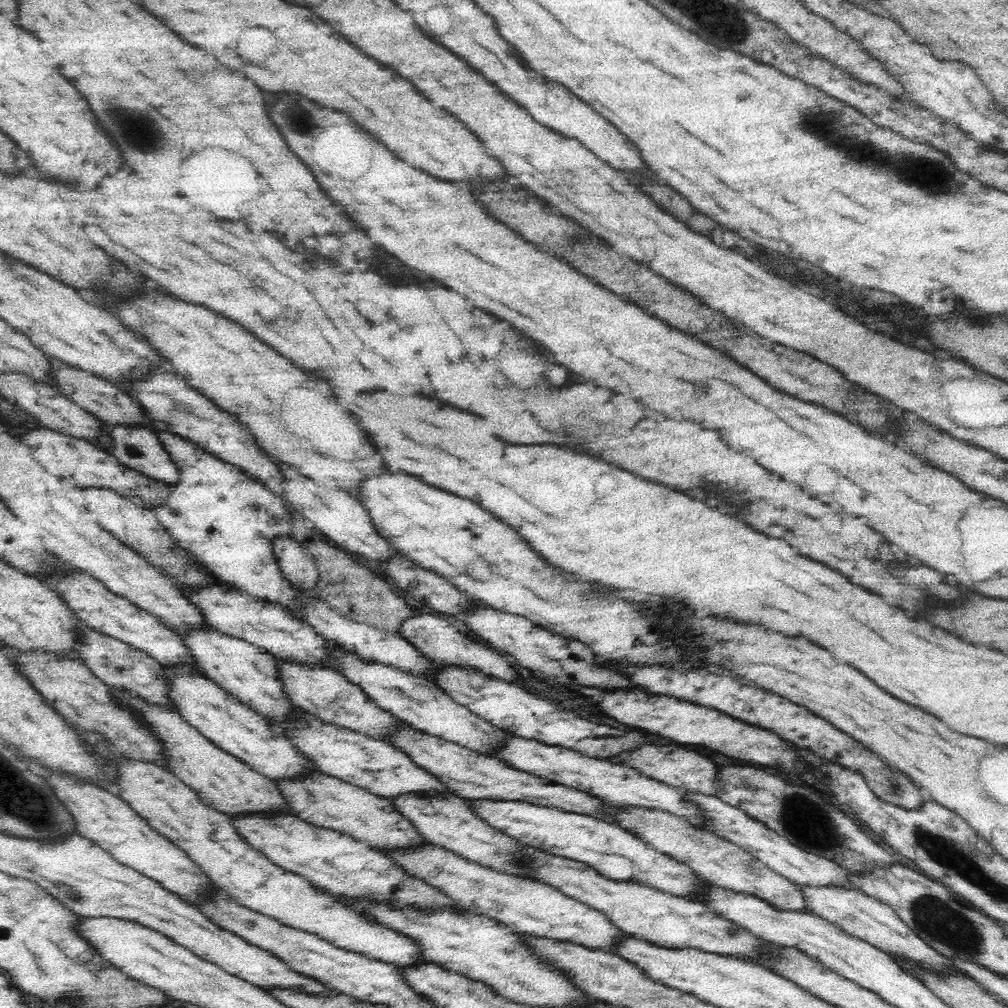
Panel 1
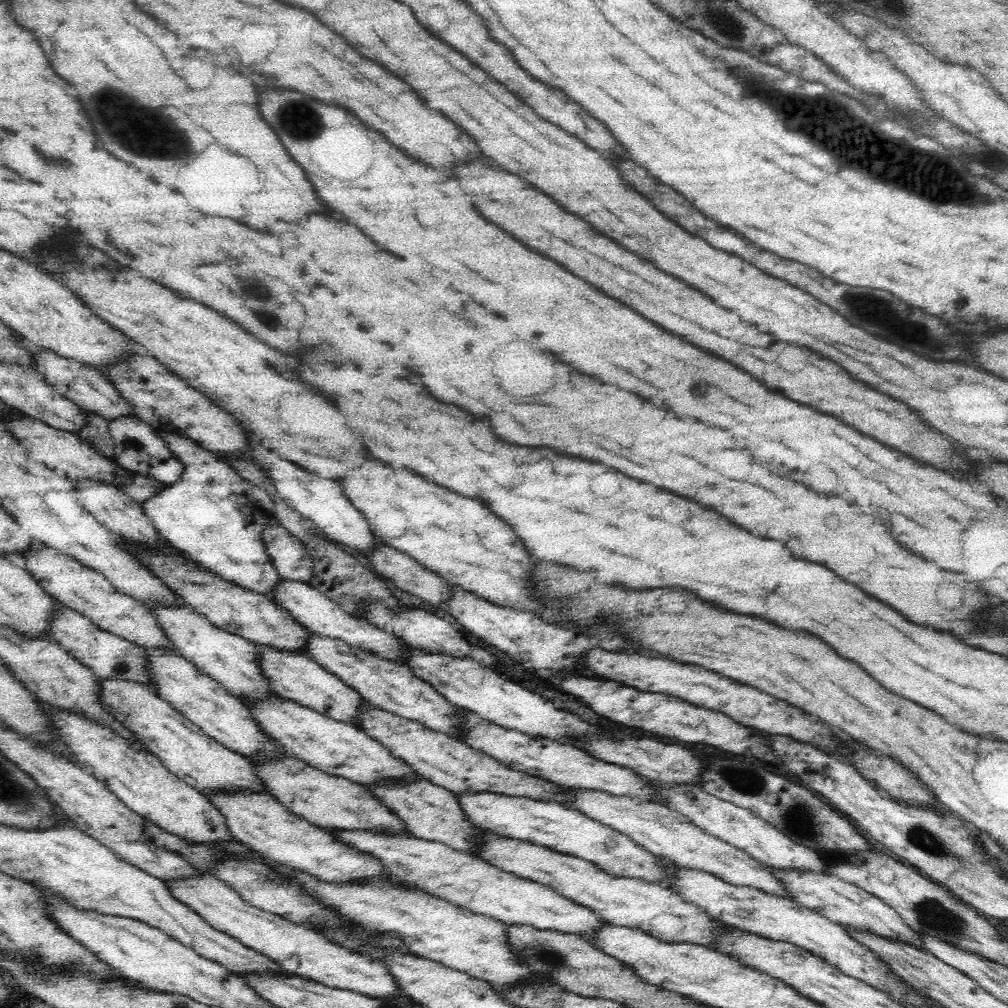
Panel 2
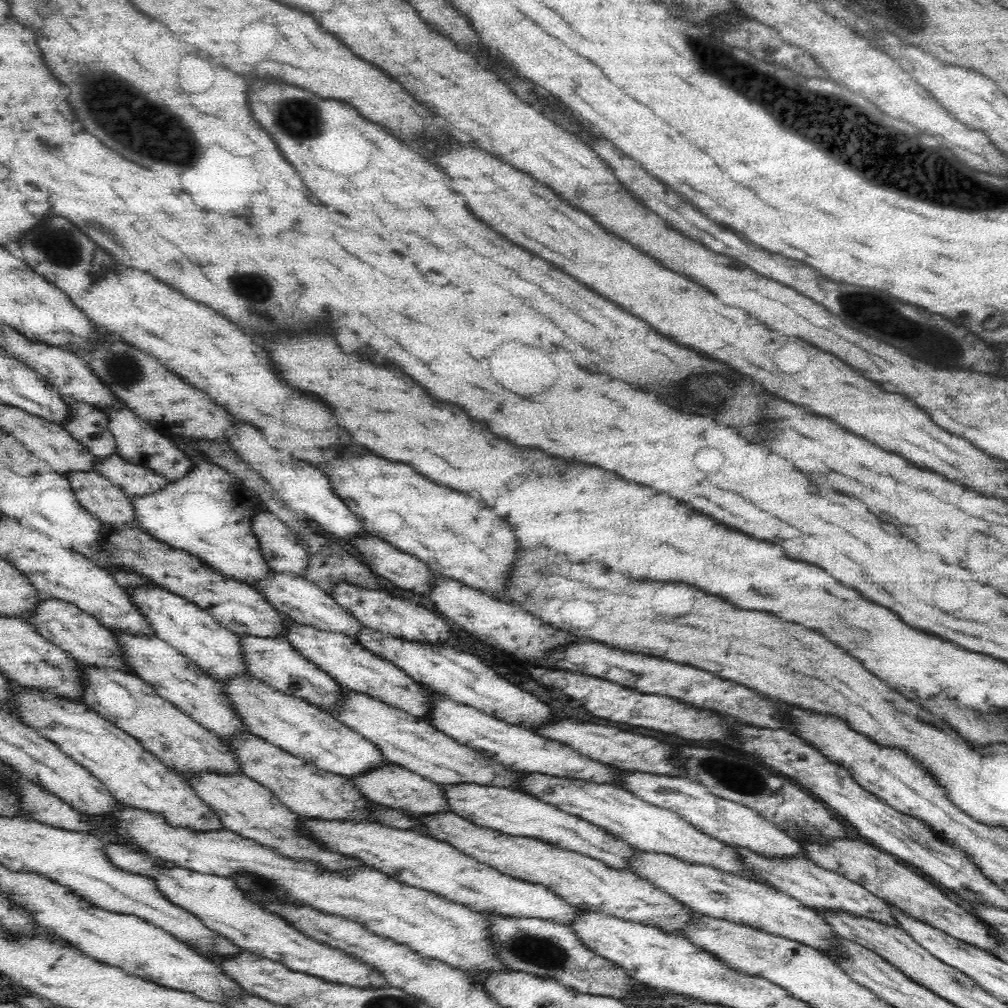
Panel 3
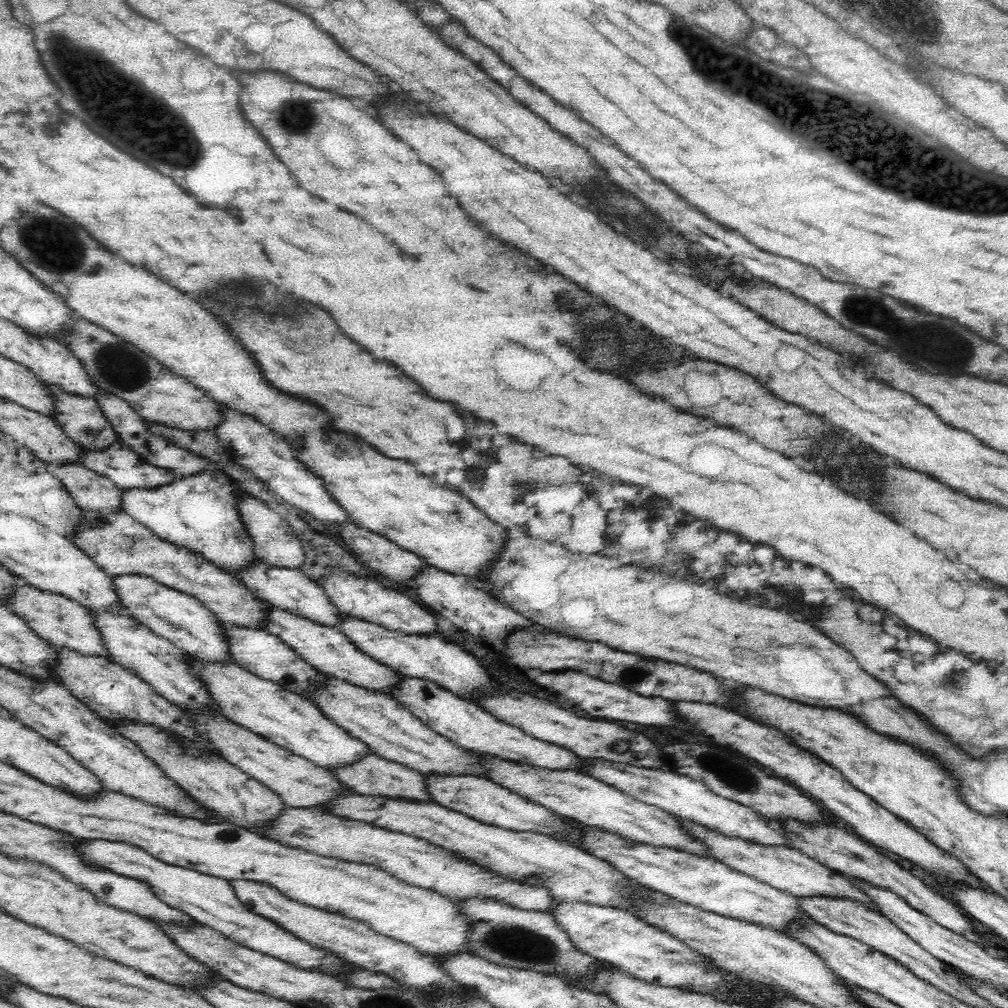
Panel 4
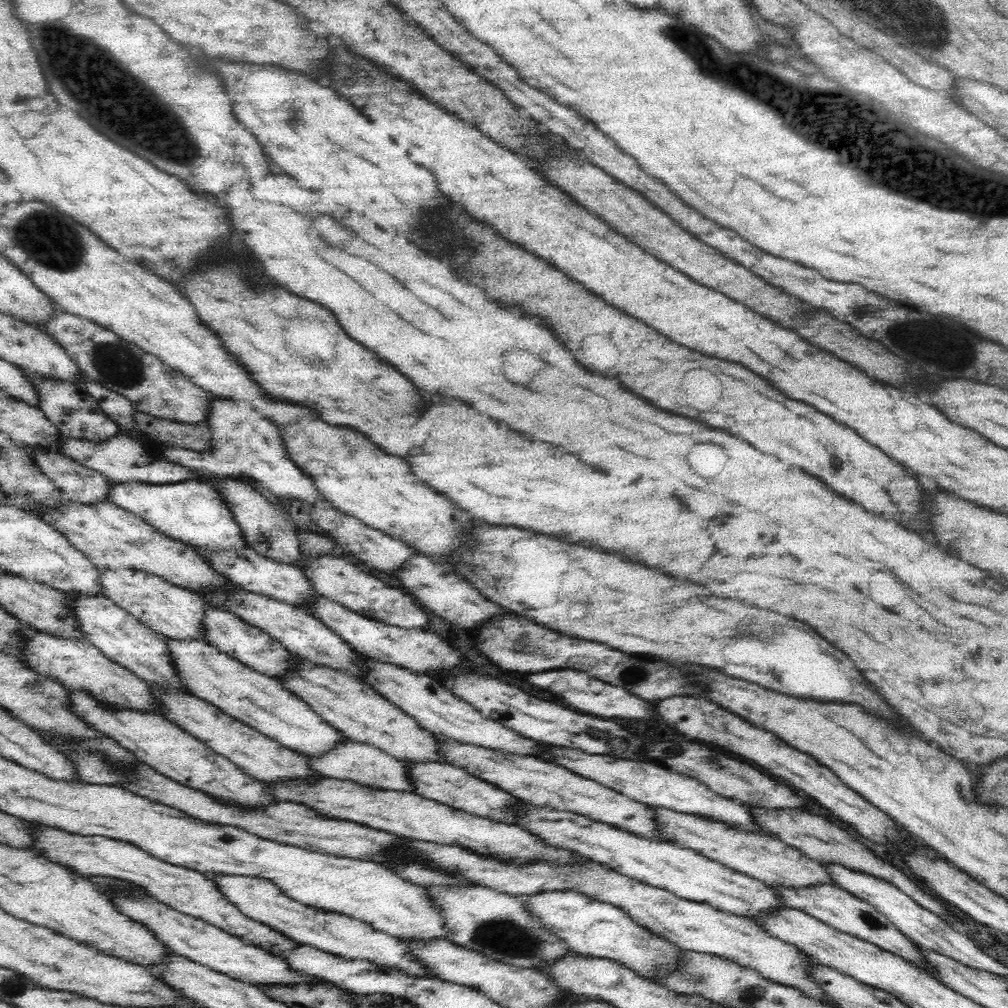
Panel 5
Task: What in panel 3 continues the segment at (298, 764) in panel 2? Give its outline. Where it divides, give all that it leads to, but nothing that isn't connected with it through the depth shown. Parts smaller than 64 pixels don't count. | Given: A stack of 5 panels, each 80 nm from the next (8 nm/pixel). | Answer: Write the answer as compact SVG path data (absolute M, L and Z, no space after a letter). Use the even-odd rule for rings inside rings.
M250 732L234 735L228 745L238 757L244 775L268 788L284 807L300 818L356 823L378 822L372 815L377 804L360 795L360 790L356 789L350 779L320 770L312 763L292 756Z

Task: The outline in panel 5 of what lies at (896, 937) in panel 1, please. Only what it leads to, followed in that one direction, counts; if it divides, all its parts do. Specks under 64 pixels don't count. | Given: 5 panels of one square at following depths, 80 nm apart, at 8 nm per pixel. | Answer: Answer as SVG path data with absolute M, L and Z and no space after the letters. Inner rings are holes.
M655 808L655 810L659 832L664 834L668 841L677 846L694 850L707 856L710 860L716 860L736 872L756 878L770 887L790 887L792 889L803 889L816 885L838 887L822 863L812 860L800 850L787 846L777 838L748 834L738 829L726 827L720 822L679 814L664 808Z

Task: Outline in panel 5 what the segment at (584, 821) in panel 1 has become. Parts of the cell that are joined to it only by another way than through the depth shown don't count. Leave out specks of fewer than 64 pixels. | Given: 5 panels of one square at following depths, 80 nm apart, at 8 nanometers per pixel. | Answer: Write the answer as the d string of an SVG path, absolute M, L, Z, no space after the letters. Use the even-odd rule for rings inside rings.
M410 763L407 764L412 777L412 785L416 785L416 795L427 800L434 800L455 810L466 812L471 816L500 822L507 825L518 825L522 816L526 816L526 804L512 794L475 778L464 768L448 763Z

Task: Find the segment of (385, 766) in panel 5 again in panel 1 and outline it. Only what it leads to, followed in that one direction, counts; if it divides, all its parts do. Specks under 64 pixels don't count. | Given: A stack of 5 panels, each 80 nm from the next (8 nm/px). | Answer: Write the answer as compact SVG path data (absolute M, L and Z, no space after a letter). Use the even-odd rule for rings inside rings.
M412 795L396 797L392 802L396 806L396 811L400 812L404 819L411 821L426 843L439 845L445 850L454 852L458 857L491 868L493 871L535 880L531 878L533 858L526 855L528 846L478 819L464 799L456 796L443 798L439 795L429 798Z

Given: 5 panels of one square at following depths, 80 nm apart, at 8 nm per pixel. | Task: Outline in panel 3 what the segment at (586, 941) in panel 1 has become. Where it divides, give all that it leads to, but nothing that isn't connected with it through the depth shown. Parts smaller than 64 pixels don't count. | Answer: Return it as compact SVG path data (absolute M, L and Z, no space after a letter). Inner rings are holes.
M304 817L301 818L301 826L310 833L310 837L320 841L324 849L338 852L344 857L357 858L368 867L383 872L394 880L433 892L488 917L544 920L570 927L576 924L576 920L584 912L580 911L580 907L562 900L544 885L532 884L498 872L495 868L482 864L444 842L420 836L414 831L400 830L380 825L378 822L320 821Z

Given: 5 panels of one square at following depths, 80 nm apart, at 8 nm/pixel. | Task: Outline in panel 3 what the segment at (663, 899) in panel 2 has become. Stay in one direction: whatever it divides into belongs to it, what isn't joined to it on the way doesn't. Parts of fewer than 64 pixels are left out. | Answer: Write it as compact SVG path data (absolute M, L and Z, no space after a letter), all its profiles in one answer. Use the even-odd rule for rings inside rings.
M460 816L424 818L430 837L487 864L508 876L541 884L580 911L598 912L617 920L652 926L672 935L685 936L685 928L698 920L698 914L665 890L641 879L632 871L616 871L599 860L545 844L542 840L506 836L489 828L479 827Z

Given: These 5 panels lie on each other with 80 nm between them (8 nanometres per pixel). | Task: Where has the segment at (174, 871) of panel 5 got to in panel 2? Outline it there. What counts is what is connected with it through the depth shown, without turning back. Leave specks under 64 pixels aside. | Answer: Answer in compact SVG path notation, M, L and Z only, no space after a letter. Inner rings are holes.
M204 873L191 879L170 881L167 888L172 896L200 915L212 928L225 932L244 946L275 960L286 972L316 981L328 988L358 992L364 996L383 999L408 997L400 988L388 967L379 960L372 960L367 953L359 953L330 942L323 934L308 926L300 926L263 912L242 901L240 895L222 880Z

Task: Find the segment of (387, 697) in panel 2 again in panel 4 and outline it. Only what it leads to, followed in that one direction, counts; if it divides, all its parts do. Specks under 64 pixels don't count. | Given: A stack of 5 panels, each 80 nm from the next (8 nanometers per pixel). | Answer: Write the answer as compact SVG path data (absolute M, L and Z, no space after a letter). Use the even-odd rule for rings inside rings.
M270 604L264 605L266 605L265 616L267 616L265 630L283 640L318 672L393 698L395 690L403 677L392 667L382 664L362 652L353 642L348 640L348 637L341 630L320 625L316 621L300 618Z

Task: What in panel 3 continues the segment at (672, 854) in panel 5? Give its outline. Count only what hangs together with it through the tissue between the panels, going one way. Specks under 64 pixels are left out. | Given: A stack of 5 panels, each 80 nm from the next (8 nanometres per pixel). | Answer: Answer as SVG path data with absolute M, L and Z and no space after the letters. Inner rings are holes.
M638 851L638 854L631 858L629 866L641 879L665 890L698 915L784 937L828 955L836 964L839 961L837 940L842 938L833 926L814 910L774 887L736 877L712 867L684 863L672 856L654 852Z

